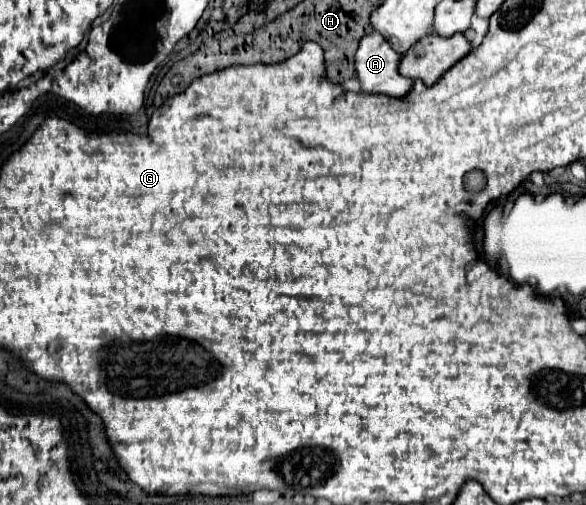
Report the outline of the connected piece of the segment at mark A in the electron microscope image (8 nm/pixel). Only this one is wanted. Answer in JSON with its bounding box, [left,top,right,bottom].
[355,32,413,98]

